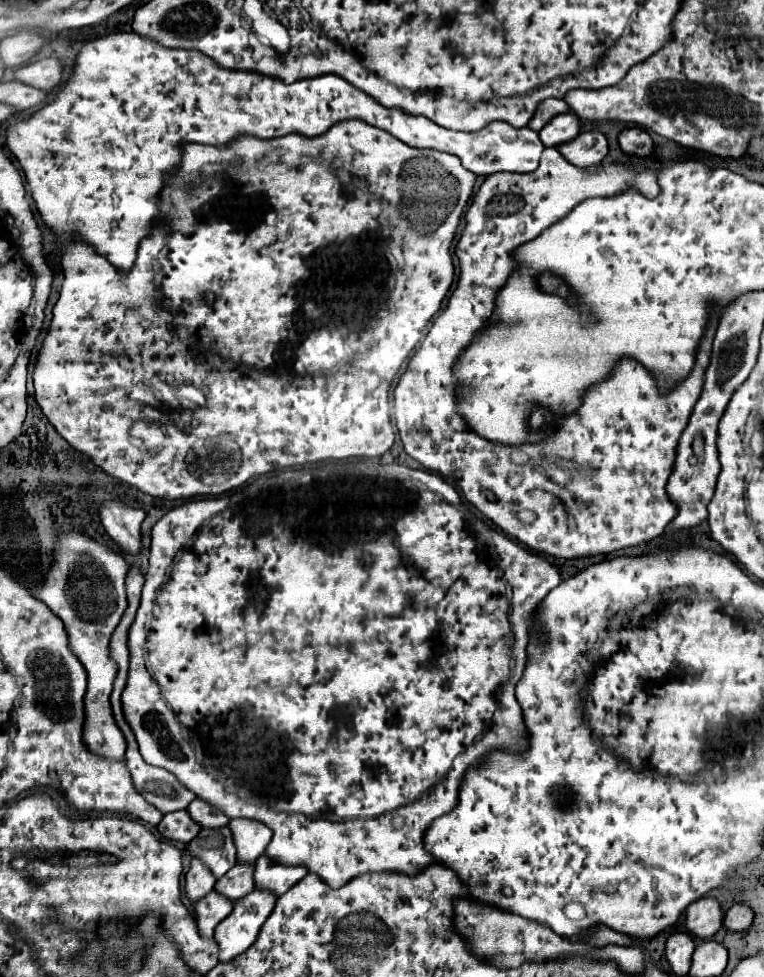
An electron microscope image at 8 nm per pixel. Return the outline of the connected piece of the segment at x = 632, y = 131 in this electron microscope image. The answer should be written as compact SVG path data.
M626 128L620 132L618 136L620 148L630 154L630 156L638 156L638 158L648 158L654 152L654 142L648 136L646 130L642 128Z

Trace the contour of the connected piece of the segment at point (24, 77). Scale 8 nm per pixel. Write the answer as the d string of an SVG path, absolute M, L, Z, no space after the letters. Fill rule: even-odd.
M56 58L32 62L16 70L16 80L50 92L62 82L62 62Z

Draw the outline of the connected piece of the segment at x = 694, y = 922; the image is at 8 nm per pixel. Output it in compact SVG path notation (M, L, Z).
M700 898L686 908L686 930L698 938L712 938L722 928L722 910L716 898Z

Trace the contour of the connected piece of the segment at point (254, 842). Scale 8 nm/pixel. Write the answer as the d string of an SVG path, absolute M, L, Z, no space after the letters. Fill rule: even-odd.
M234 818L230 820L228 826L234 834L234 844L240 862L254 862L262 854L262 850L266 850L266 846L270 844L272 830L258 820Z

